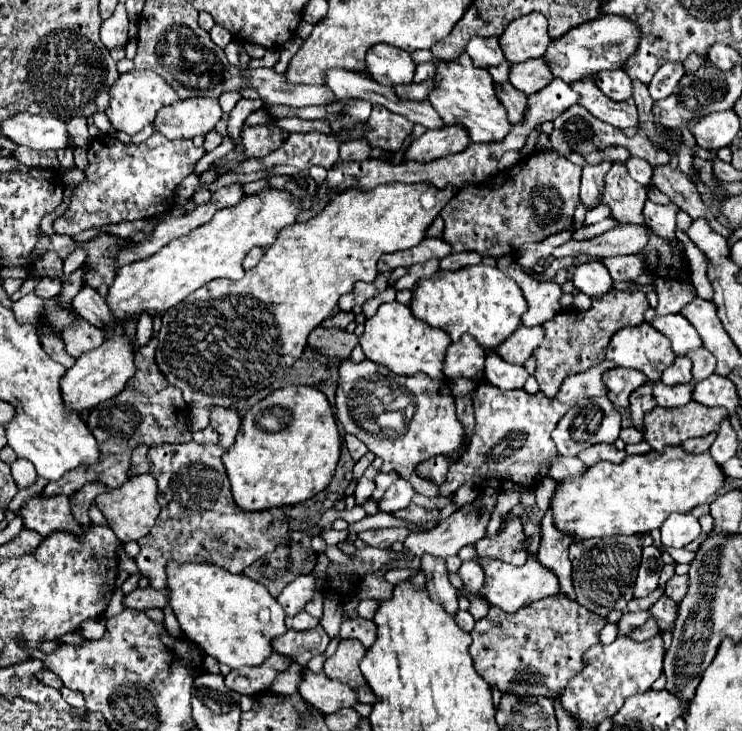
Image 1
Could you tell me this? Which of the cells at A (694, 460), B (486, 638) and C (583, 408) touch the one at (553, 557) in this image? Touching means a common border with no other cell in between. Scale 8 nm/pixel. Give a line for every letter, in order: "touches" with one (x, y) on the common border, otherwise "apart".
A: touches (558, 528)
B: touches (567, 596)
C: apart

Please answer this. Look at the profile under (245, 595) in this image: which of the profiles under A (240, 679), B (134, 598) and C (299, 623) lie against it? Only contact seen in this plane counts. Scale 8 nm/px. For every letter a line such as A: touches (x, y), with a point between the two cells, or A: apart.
A: touches (255, 665)
B: touches (169, 594)
C: touches (285, 623)

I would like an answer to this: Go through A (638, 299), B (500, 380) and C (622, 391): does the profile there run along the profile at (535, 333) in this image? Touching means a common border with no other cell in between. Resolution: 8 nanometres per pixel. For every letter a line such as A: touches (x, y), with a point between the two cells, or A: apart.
A: touches (541, 341)
B: touches (506, 360)
C: apart

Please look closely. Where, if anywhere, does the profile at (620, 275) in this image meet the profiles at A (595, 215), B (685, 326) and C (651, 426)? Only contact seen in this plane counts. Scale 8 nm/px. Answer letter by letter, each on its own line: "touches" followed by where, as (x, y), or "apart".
A: apart
B: apart
C: apart

